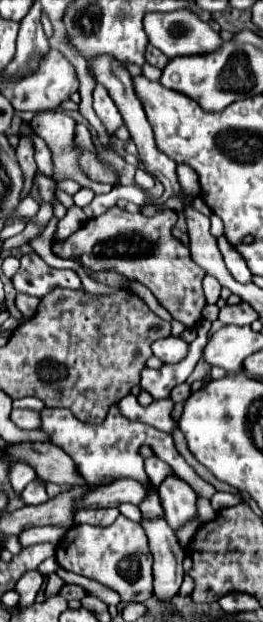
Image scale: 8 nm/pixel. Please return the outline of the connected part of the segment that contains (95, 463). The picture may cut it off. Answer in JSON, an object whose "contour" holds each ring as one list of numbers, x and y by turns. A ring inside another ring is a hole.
{"contour":[[116,405,110,407,108,411,108,417,102,425,86,425,76,419,73,413,69,409,64,408,48,408,42,409,42,429,46,433,50,433,52,437,52,443,58,445,60,449,64,449,72,459,74,463,78,465,78,473,92,485,100,485,100,483,112,483,116,479,122,479,122,477,134,477,136,481,142,481,142,485,148,487,148,495,146,495,146,501,142,501,140,511,142,511,142,517,144,519,162,519,164,517,164,509,162,509,162,503,160,503,160,497,158,497,158,491,146,483,148,477,144,473,144,461,142,461,142,455,140,455,140,447,142,445,148,445,150,449,154,449,154,453,164,461,168,463,174,473,178,473,178,477,182,477,186,483,190,483,198,497,212,497,214,495,214,487,210,483,206,483,204,479,200,479,196,475,196,471,184,461,184,457,176,451,174,447,174,441,172,441,172,435,166,435,166,433,160,433,156,431,154,427,150,425,144,425,144,423,138,423,138,421,130,421,126,419]]}

